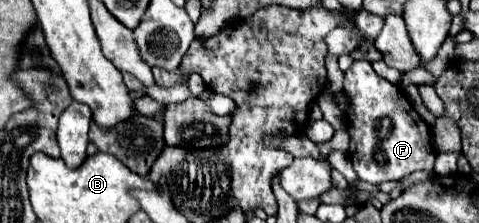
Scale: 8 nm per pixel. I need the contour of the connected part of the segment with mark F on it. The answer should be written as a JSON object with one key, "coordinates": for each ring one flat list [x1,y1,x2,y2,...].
{"coordinates":[[353,61,345,71,345,91,351,95,351,109,347,111,347,131,351,135,349,157,361,181,379,185,385,181,401,181,413,171,433,171,435,151,431,147,429,125,415,115,403,91,379,77,371,63]]}

